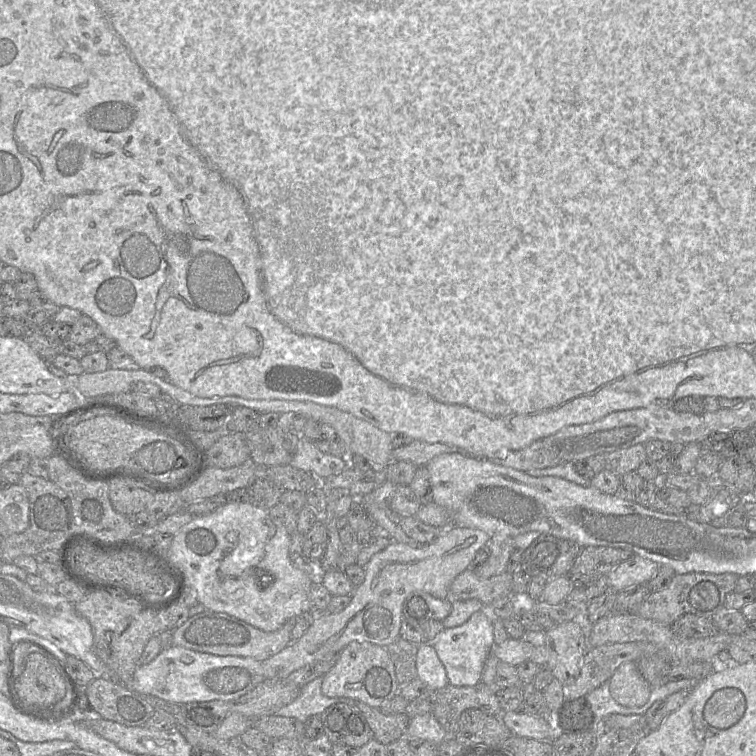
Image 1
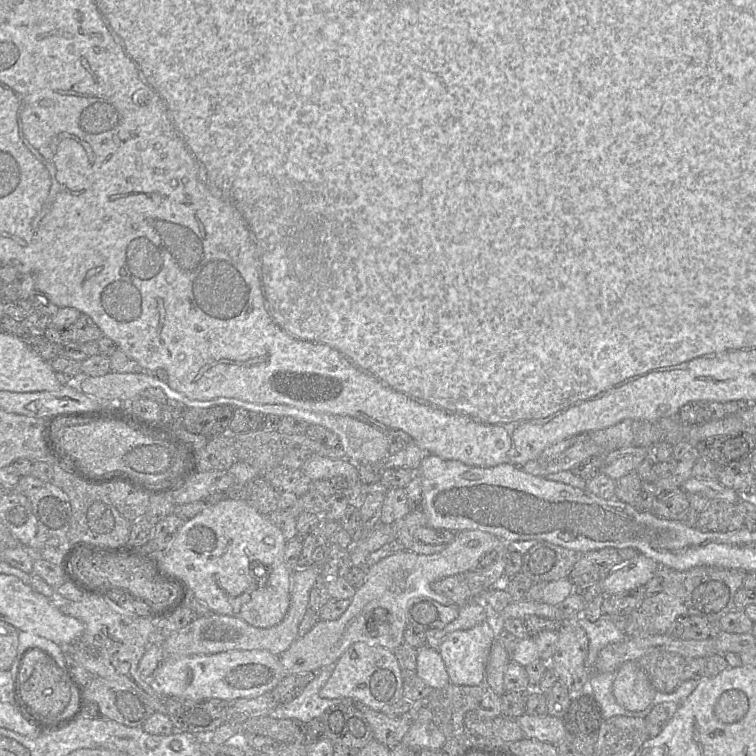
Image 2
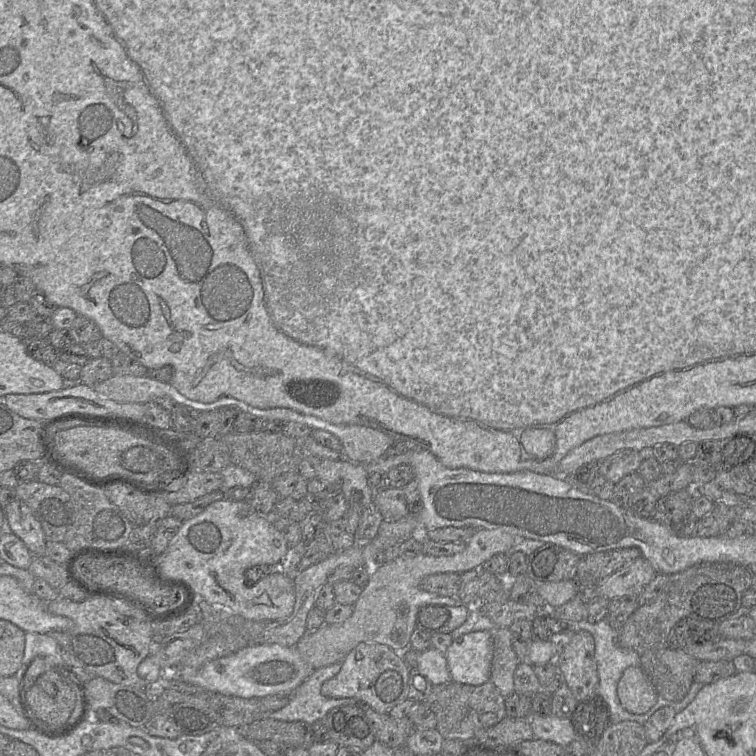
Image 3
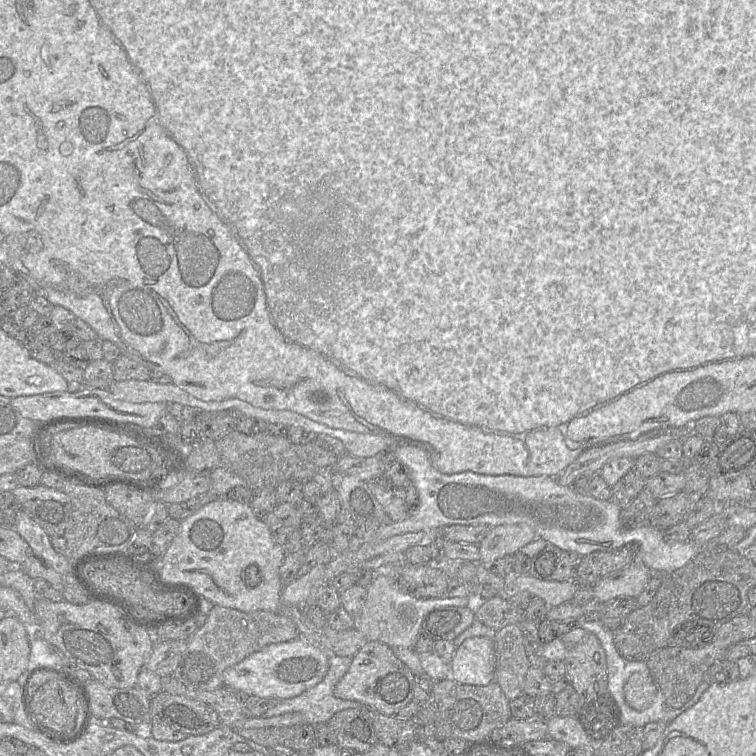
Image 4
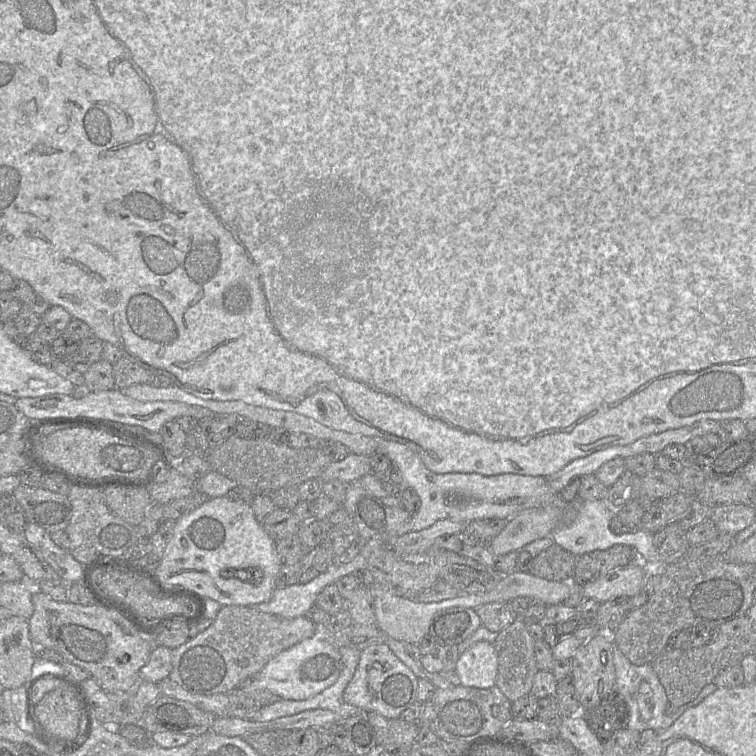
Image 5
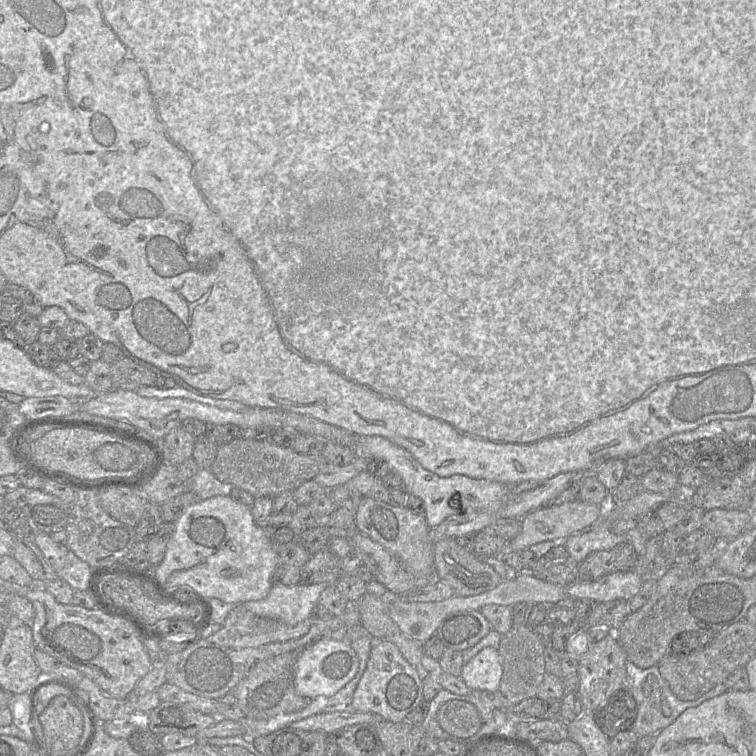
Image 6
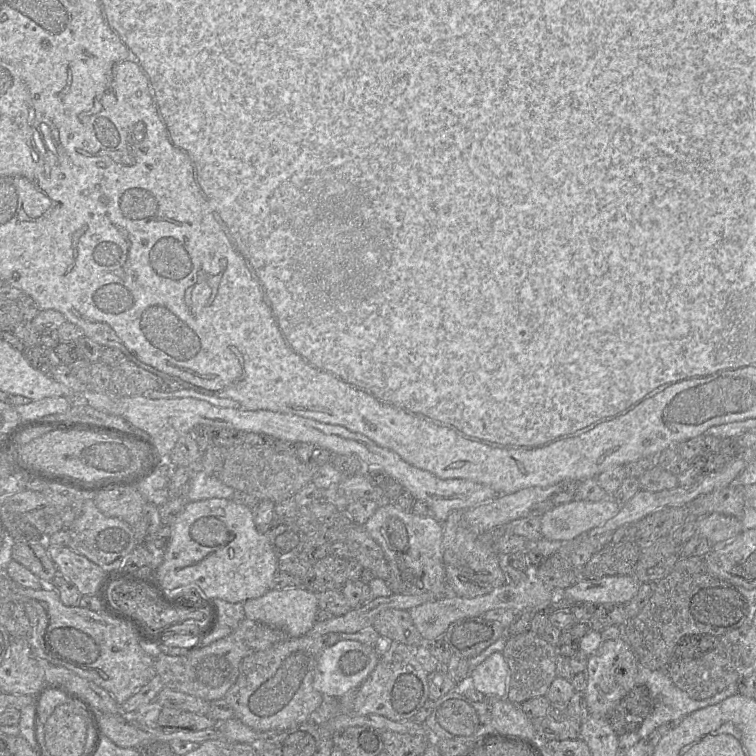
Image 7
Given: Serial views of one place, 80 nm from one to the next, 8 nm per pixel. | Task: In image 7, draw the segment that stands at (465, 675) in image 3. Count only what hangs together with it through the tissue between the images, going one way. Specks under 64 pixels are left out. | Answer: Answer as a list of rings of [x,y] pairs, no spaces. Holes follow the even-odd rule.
[[[501,652],[491,654],[471,671],[470,686],[487,698],[505,698],[509,670]]]

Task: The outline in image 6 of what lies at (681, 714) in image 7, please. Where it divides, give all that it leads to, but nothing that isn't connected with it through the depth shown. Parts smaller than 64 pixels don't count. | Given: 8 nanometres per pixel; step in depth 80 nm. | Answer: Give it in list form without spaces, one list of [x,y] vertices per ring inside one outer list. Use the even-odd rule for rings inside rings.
[[[628,660],[626,663],[626,671],[625,689],[622,690],[629,691],[636,700],[637,717],[631,731],[634,732],[638,738],[655,736],[659,731],[670,726],[686,709],[697,707],[704,701],[728,690],[725,684],[720,684],[697,700],[681,701],[673,694],[668,683],[661,676],[657,665],[642,669]]]

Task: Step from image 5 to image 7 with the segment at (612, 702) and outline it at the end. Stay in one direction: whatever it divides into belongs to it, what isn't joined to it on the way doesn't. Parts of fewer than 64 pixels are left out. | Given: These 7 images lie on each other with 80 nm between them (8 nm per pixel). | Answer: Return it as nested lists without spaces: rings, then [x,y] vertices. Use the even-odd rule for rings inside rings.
[[[635,685],[609,710],[605,718],[620,737],[629,733],[638,733],[653,711],[653,698],[649,688],[646,685]]]

